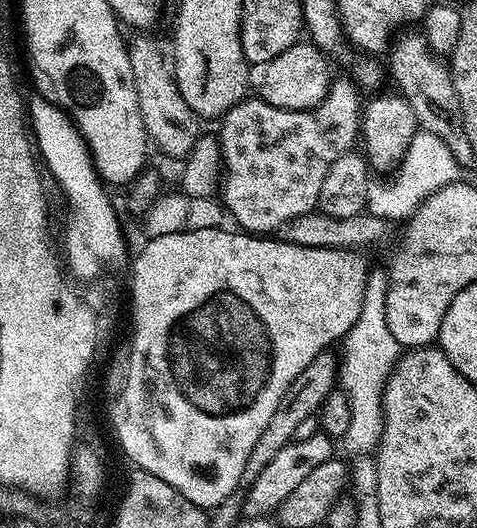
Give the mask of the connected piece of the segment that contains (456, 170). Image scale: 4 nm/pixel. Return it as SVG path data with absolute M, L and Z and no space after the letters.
M420 131L409 143L405 155L399 160L397 168L390 174L389 179L375 179L379 181L372 180L368 184L366 212L384 217L392 223L406 222L407 218L415 214L416 207L425 199L429 199L429 195L433 195L436 189L458 181L460 177L461 167L457 159L453 159L453 151L449 151L449 147L445 147L445 143L437 139L437 135Z

